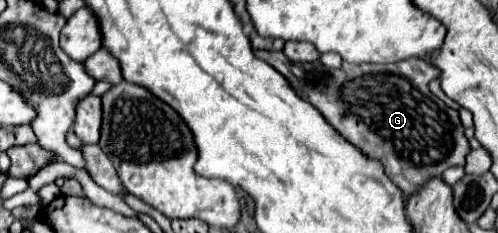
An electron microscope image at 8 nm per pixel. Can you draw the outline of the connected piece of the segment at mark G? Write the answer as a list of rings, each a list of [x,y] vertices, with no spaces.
[[[256,51],[256,57],[272,65],[286,79],[288,71],[292,71],[298,79],[298,95],[308,99],[342,137],[368,157],[380,159],[386,175],[404,191],[404,197],[412,195],[430,177],[442,175],[448,167],[464,165],[470,143],[464,137],[458,111],[450,109],[428,87],[440,75],[430,63],[404,59],[386,65],[342,63],[342,67],[330,69],[318,61],[292,63],[282,51]]]

